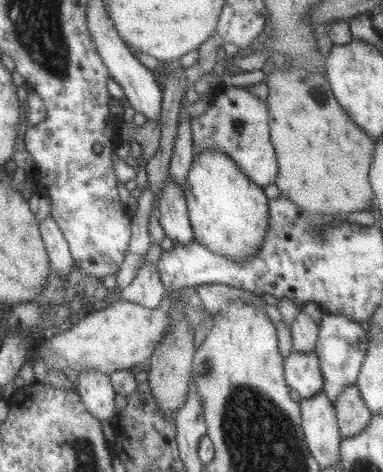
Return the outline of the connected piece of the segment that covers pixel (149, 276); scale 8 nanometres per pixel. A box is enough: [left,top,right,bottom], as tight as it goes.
[118,263,167,309]

